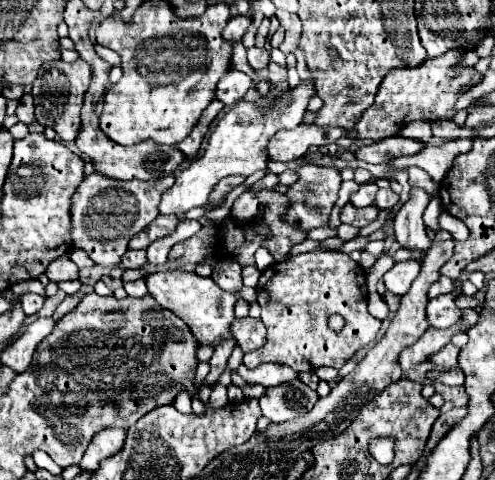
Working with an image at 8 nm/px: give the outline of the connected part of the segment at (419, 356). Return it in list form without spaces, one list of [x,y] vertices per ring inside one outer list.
[[[457,322],[454,327],[448,327],[446,329],[438,329],[434,327],[428,327],[426,333],[410,347],[406,347],[402,353],[400,353],[400,369],[402,371],[408,371],[424,361],[428,361],[430,355],[438,353],[438,349],[442,349],[444,345],[450,343],[450,337],[458,332],[467,333],[468,327],[462,322]]]

